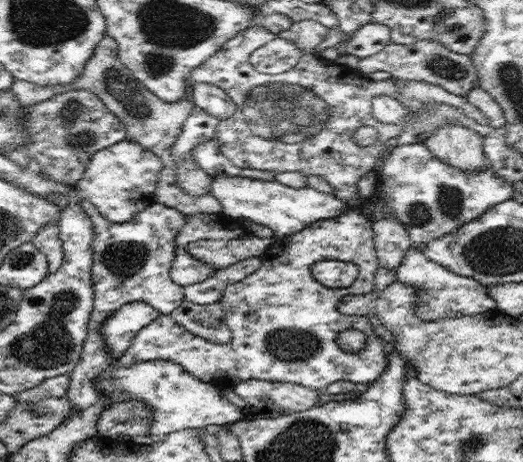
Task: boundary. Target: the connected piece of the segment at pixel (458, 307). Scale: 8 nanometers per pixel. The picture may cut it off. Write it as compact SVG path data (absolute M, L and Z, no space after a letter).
M412 245L396 272L398 281L414 286L419 291L419 301L415 305L415 312L416 317L422 321L438 321L438 319L459 315L476 315L497 307L496 301L488 295L485 285L473 277L454 273L443 265L430 261L421 247Z

